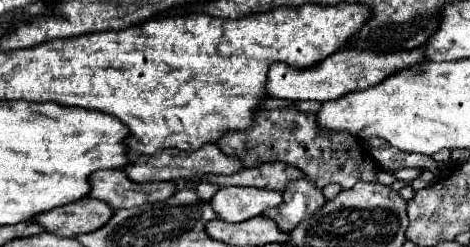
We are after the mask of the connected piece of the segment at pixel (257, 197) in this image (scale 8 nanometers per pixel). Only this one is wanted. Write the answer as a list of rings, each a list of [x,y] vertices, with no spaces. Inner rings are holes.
[[[228,186],[228,188],[220,188],[218,194],[210,200],[210,204],[222,220],[244,222],[244,220],[250,220],[254,216],[260,216],[266,208],[280,206],[282,192]]]

